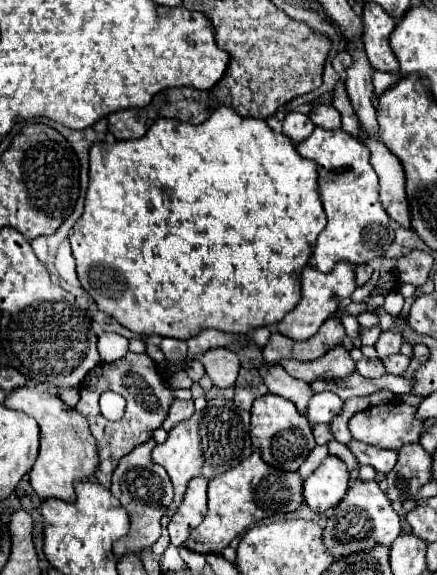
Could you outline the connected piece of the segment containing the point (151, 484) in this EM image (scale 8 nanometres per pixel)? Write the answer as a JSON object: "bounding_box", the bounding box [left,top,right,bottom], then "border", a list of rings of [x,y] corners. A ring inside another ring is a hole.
{"bounding_box":[111,440,173,558],"border":[[[149,440],[137,448],[133,448],[133,452],[129,452],[125,458],[121,458],[117,470],[113,472],[111,492],[123,504],[123,508],[127,510],[127,514],[131,518],[131,528],[129,528],[127,538],[121,538],[119,542],[113,544],[115,558],[121,558],[127,552],[139,554],[141,550],[151,548],[155,544],[155,536],[161,534],[159,520],[165,514],[167,506],[173,502],[173,486],[171,486],[171,480],[169,480],[165,468],[157,466],[151,460],[153,446],[155,446],[155,442]]]}

